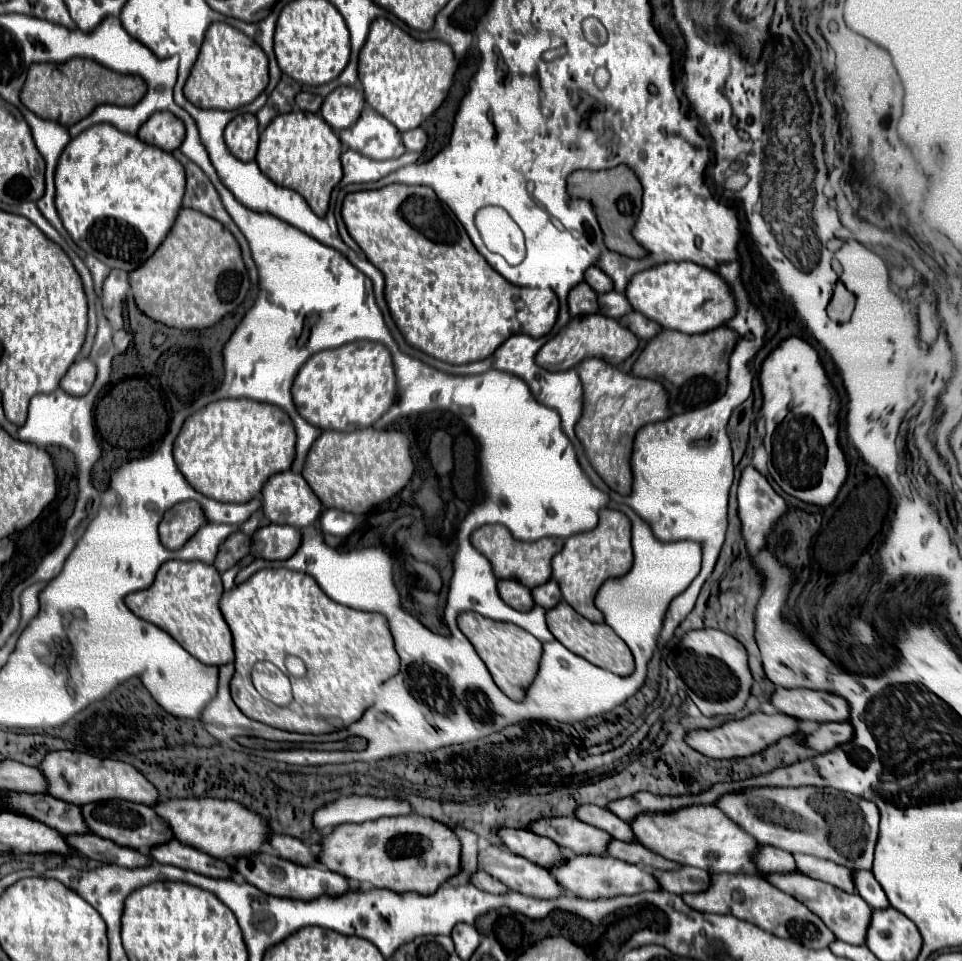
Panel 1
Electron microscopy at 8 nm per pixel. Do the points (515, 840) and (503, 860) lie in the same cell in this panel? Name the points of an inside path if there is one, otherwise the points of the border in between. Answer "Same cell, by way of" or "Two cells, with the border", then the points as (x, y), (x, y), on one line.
Two cells, with the border (503, 847), (508, 848), (515, 855), (528, 859), (532, 864), (551, 872)

